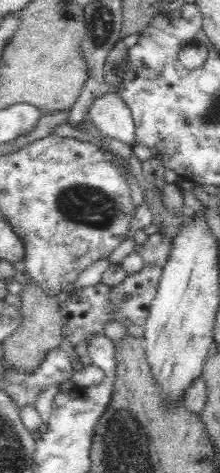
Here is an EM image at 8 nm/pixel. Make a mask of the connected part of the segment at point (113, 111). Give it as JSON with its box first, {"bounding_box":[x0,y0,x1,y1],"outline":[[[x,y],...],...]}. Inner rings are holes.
{"bounding_box":[87,92,135,146],"outline":[[[109,92],[104,97],[96,99],[87,117],[93,121],[102,135],[122,141],[129,146],[134,144],[135,125],[132,114],[116,93]]]}

